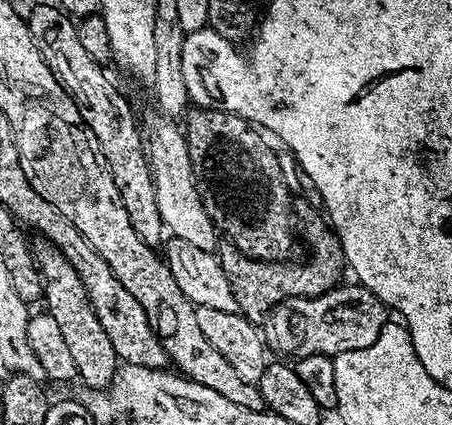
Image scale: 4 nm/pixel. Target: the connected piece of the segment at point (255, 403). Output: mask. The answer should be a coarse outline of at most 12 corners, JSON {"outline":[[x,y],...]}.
{"outline":[[125,226],[85,231],[137,297],[168,360],[234,404],[258,386],[205,341],[196,306]]}

